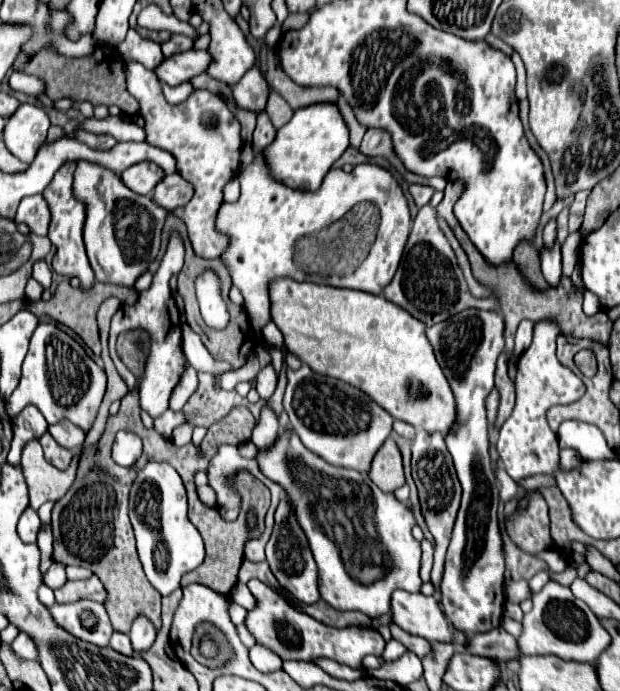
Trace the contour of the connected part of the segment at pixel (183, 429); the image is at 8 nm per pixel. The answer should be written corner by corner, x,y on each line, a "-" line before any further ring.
182,424
180,428
176,428
176,432
172,432
172,436
170,436
170,440
176,446
184,446
192,439
192,424

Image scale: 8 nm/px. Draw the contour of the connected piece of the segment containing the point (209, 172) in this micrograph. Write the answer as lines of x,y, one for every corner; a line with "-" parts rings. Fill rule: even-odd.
136,62
126,64
126,84
128,92
138,100
140,114
146,120
146,142
172,152
178,162
178,174
194,186
194,198
184,208
174,210
174,214
186,222
194,252
204,258
222,256
222,252
228,248
228,236
220,234
216,228
216,214
222,206
222,188
238,176
240,168
242,138
238,120
232,116
220,96
208,90
194,90
186,104
168,104
160,92
158,76

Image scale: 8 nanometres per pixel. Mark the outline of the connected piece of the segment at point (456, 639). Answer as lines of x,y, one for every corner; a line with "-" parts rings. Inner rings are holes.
406,590
392,592
392,622
410,634
422,636
432,642
448,642
466,648
468,638
456,630
442,612
434,596
410,594

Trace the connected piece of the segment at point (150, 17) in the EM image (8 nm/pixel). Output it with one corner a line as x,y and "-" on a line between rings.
150,4
146,6
137,17
137,24
154,32
160,32
160,30
168,30
172,34
184,34
184,36
190,36
192,40
198,40
198,30
192,28
188,22
182,22
178,20
176,16
166,16
160,6
156,4

